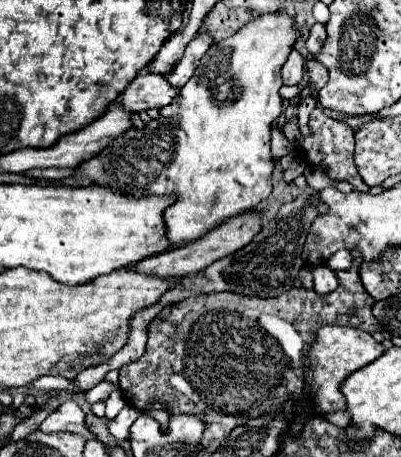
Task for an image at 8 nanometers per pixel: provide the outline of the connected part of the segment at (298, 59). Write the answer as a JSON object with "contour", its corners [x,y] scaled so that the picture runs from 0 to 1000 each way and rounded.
{"contour":[[[728,109],[728,118],[718,123],[708,149],[703,149],[703,175],[708,184],[748,184],[758,175],[758,123],[748,123],[748,114]]]}

